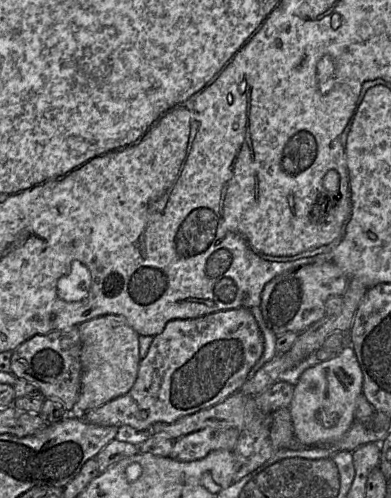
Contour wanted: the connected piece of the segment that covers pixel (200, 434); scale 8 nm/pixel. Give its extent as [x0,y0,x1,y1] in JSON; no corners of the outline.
[169,428,217,462]

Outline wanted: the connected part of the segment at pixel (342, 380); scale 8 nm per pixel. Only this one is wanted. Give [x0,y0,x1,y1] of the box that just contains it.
[289,346,363,447]

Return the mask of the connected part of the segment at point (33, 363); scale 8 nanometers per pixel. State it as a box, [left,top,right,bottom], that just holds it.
[11,326,82,416]

